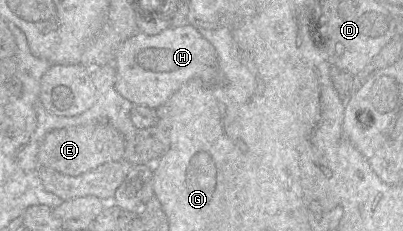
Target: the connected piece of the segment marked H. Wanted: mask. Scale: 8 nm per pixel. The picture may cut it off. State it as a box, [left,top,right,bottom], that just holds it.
[114,24,220,109]

